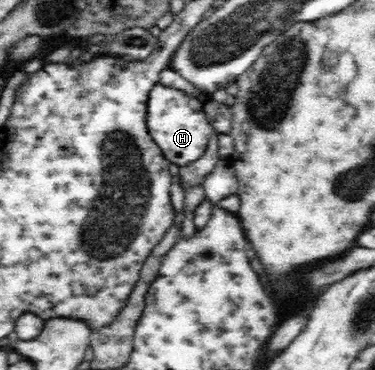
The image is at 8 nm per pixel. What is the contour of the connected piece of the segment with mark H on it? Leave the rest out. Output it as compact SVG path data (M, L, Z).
M154 86L148 96L146 104L146 128L152 136L152 140L160 146L164 152L164 158L178 166L186 166L190 162L198 160L210 142L210 138L216 134L216 130L210 126L203 112L202 102L196 98L188 98L186 93L180 90L172 90L166 86Z

